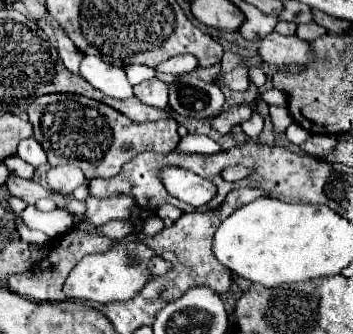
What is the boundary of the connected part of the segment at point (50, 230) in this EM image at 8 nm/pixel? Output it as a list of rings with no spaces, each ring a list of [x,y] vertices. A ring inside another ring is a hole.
[[[27,205],[25,211],[19,215],[31,229],[39,229],[47,233],[51,239],[67,233],[73,227],[73,215],[65,209],[53,209],[49,213],[37,211],[33,205]]]

